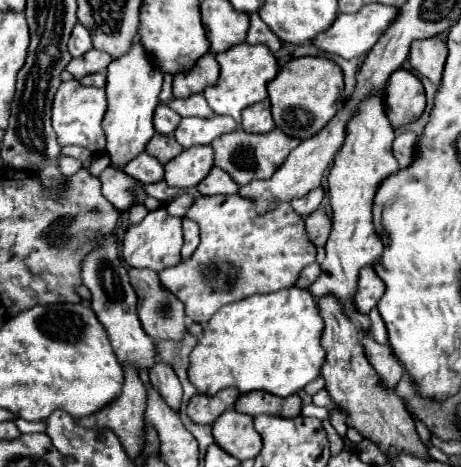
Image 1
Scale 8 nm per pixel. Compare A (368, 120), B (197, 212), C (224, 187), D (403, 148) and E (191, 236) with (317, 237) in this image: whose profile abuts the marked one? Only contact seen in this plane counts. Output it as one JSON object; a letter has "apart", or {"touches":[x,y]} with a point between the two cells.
{"A":{"touches":[330,229]},"B":{"touches":[305,236]},"C":"apart","D":"apart","E":"apart"}

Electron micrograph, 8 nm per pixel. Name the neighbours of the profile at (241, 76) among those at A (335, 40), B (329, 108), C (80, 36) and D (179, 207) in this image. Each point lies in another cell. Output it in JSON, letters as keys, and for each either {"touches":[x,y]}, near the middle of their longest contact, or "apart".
{"A":"apart","B":{"touches":[270,81]},"C":"apart","D":"apart"}

